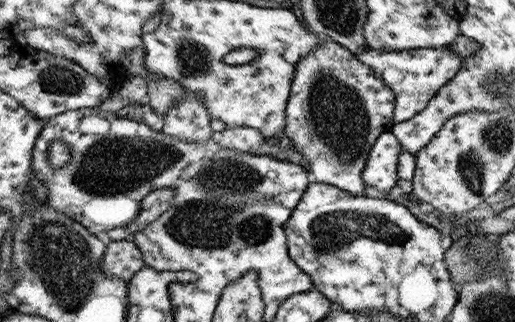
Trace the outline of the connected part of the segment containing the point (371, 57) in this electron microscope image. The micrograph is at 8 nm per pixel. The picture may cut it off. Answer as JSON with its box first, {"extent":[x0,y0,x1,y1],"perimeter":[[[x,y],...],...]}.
{"extent":[356,46,464,124],"perimeter":[[[446,46],[404,51],[384,51],[370,48],[356,56],[362,62],[369,64],[396,95],[394,124],[408,121],[420,114],[429,105],[429,101],[434,95],[452,78],[456,77],[464,61],[464,56],[458,55],[452,48]]]}

